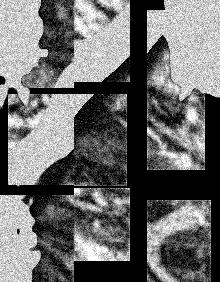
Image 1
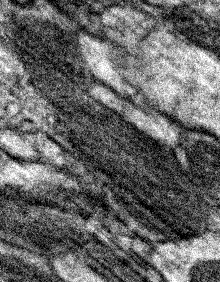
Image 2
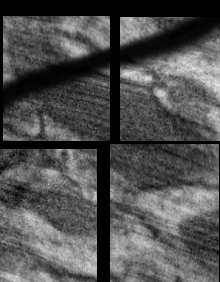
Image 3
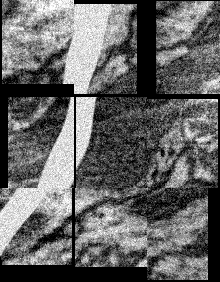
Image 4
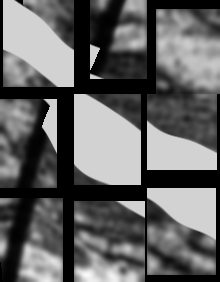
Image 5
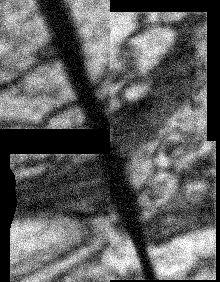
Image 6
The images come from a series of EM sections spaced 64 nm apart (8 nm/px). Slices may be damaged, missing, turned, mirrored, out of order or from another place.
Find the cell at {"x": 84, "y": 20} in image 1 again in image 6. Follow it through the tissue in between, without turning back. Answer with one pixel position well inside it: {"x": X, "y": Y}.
{"x": 152, "y": 44}

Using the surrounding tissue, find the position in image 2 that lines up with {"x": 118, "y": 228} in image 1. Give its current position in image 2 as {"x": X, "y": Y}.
{"x": 140, "y": 276}

